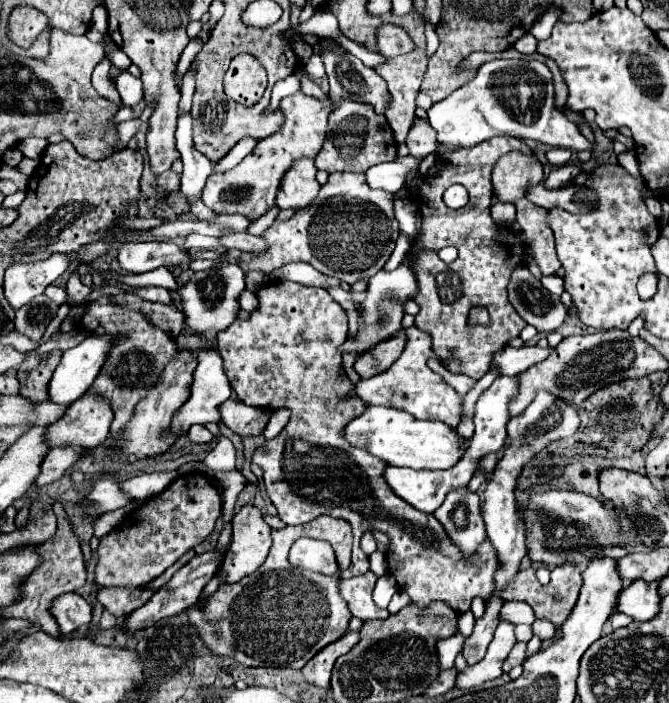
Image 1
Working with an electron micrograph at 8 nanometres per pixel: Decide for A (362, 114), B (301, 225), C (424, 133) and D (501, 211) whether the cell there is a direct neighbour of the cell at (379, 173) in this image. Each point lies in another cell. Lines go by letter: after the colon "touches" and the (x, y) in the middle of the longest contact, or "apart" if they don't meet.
A: touches (380, 162)
B: touches (375, 188)
C: touches (414, 158)
D: apart

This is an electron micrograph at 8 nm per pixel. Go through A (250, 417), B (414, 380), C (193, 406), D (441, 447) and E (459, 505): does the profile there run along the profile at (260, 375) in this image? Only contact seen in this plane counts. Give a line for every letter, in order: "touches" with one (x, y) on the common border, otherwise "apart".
A: touches (262, 408)
B: touches (358, 396)
C: touches (225, 371)
D: touches (358, 446)
E: touches (453, 541)

